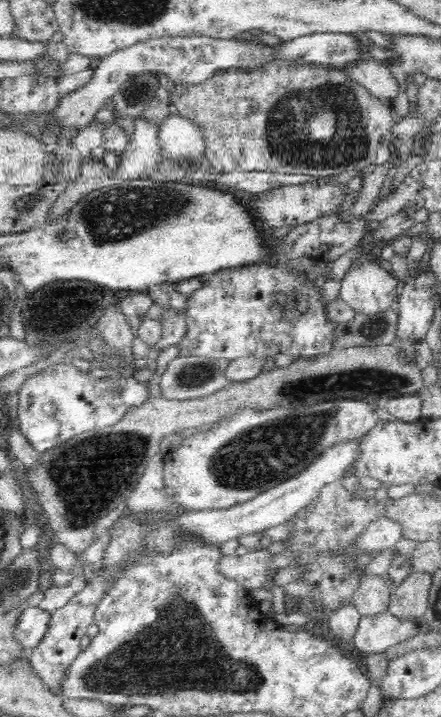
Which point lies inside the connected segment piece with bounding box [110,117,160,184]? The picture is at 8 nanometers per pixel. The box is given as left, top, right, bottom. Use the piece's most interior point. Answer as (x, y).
(140, 158)

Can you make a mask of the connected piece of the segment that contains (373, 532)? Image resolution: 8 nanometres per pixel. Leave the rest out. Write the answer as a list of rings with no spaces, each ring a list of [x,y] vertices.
[[[384,515],[372,523],[359,540],[362,553],[374,554],[381,552],[385,548],[394,548],[396,542],[403,537],[404,527],[399,520],[391,516]]]

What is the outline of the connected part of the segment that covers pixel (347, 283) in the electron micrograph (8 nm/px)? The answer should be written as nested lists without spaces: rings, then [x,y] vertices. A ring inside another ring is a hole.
[[[354,261],[341,279],[339,298],[357,314],[382,312],[396,306],[400,290],[397,282],[387,264]]]

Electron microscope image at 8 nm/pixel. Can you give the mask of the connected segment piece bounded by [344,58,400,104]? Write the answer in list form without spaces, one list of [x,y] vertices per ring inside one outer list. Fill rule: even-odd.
[[[364,59],[357,67],[348,71],[354,79],[364,85],[367,90],[378,98],[393,104],[400,96],[400,82],[391,71],[391,66],[376,59]]]

